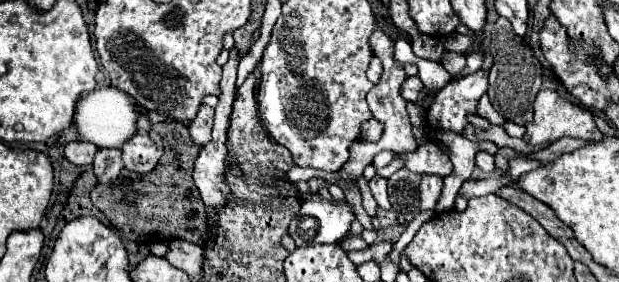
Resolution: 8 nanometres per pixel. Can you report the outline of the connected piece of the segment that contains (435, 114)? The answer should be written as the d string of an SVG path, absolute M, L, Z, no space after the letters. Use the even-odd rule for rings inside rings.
M491 55L479 71L461 79L451 79L443 89L433 95L427 109L427 125L431 131L451 131L463 135L469 115L477 115L481 95L487 91L487 69L491 67Z

